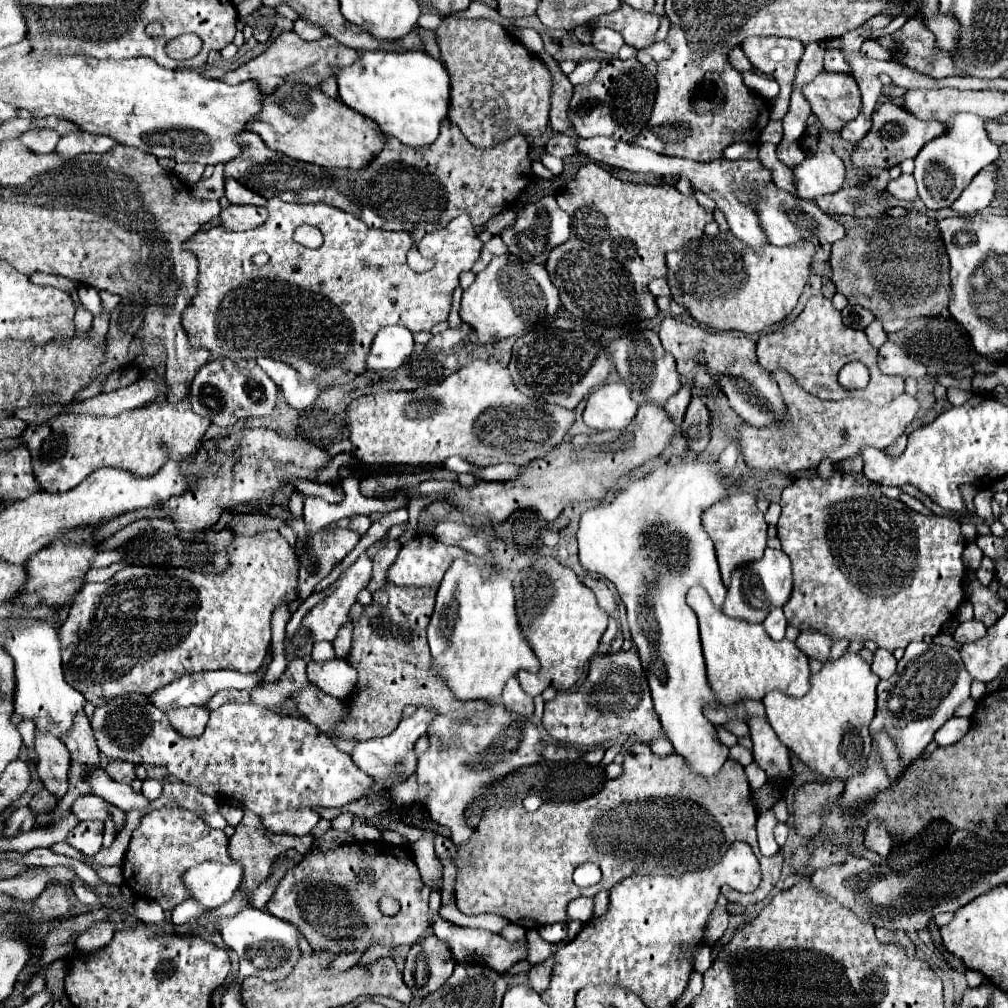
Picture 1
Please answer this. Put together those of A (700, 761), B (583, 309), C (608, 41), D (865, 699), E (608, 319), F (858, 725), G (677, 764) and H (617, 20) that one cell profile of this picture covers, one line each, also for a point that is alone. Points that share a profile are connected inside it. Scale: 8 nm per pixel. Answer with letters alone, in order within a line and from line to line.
A
B E
C
D F
G
H

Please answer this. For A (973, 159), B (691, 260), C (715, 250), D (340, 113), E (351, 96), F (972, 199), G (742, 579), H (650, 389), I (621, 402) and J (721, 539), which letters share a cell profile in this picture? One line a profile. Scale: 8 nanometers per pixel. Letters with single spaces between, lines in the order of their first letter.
A
B C
D
E
F
G
H
I
J

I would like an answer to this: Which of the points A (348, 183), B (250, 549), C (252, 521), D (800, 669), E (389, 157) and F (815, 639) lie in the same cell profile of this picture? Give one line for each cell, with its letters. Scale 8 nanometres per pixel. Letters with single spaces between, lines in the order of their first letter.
A E
B
C
D
F

